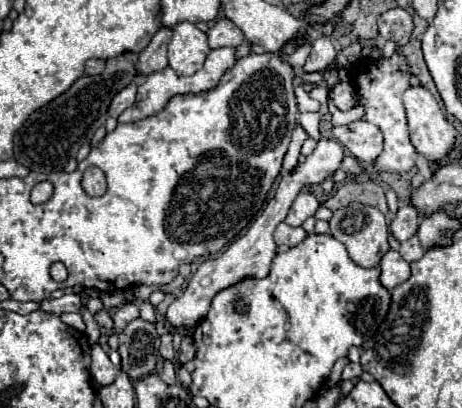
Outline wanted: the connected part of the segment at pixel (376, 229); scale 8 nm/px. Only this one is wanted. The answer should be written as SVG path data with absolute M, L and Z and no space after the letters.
M353 202L345 208L339 208L333 212L333 218L329 220L329 230L331 230L331 236L337 238L339 242L345 244L347 252L349 252L349 258L361 266L361 268L377 268L383 254L389 250L389 226L387 226L387 220L385 216L373 208L373 206L363 206L359 202Z

